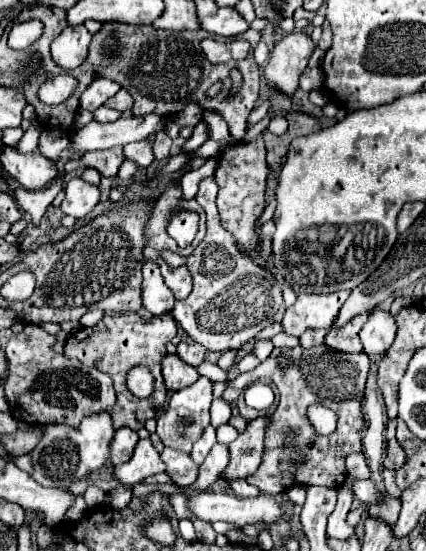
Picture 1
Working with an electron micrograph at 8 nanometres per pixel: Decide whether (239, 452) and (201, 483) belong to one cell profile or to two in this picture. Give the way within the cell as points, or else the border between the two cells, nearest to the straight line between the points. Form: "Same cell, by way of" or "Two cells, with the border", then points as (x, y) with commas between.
Two cells, with the border (222, 480), (222, 474), (224, 473), (224, 470), (226, 470), (229, 464), (229, 445)

